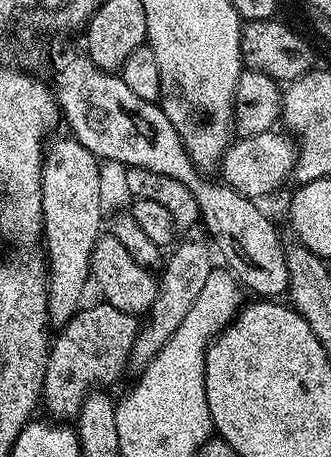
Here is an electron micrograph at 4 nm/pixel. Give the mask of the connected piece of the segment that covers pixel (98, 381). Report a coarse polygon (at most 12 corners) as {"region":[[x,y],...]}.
{"region":[[108,303],[55,333],[42,397],[60,422],[130,368],[141,330]]}

